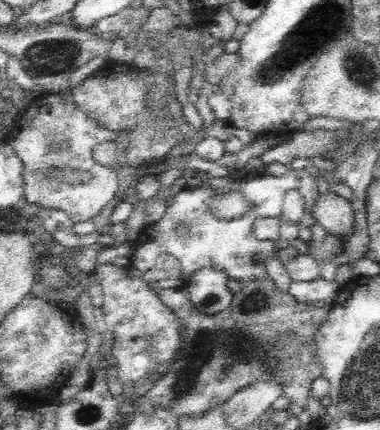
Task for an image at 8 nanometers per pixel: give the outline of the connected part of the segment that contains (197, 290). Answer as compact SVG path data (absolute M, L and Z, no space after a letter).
M208 266L198 270L185 282L190 301L198 313L216 315L231 306L234 294L226 285L229 279L228 273Z

